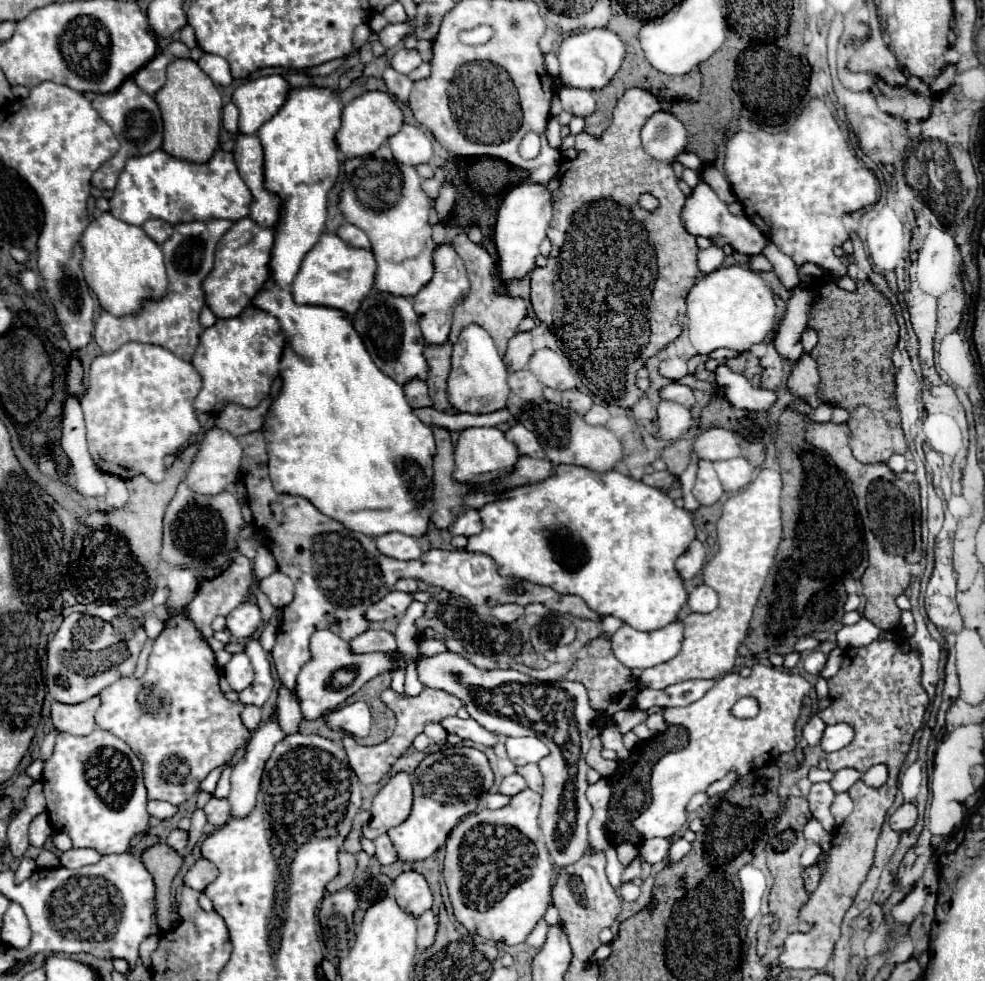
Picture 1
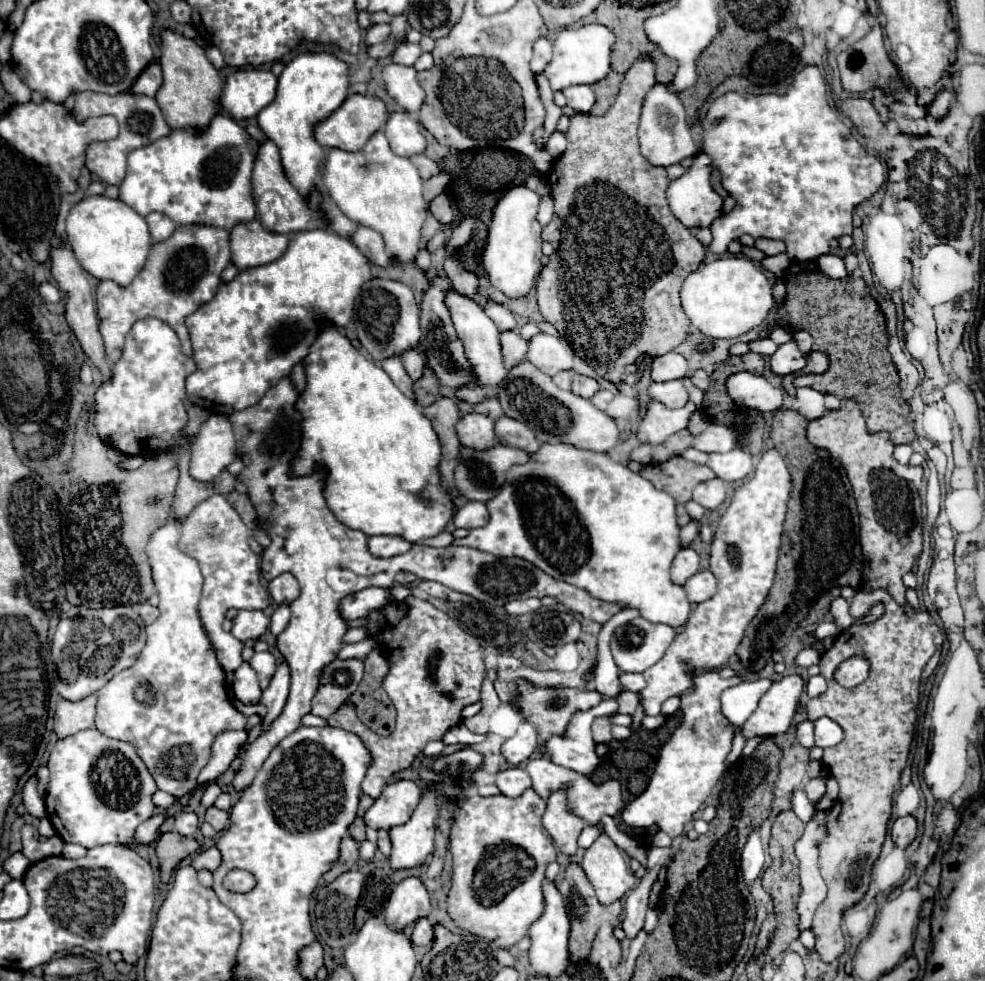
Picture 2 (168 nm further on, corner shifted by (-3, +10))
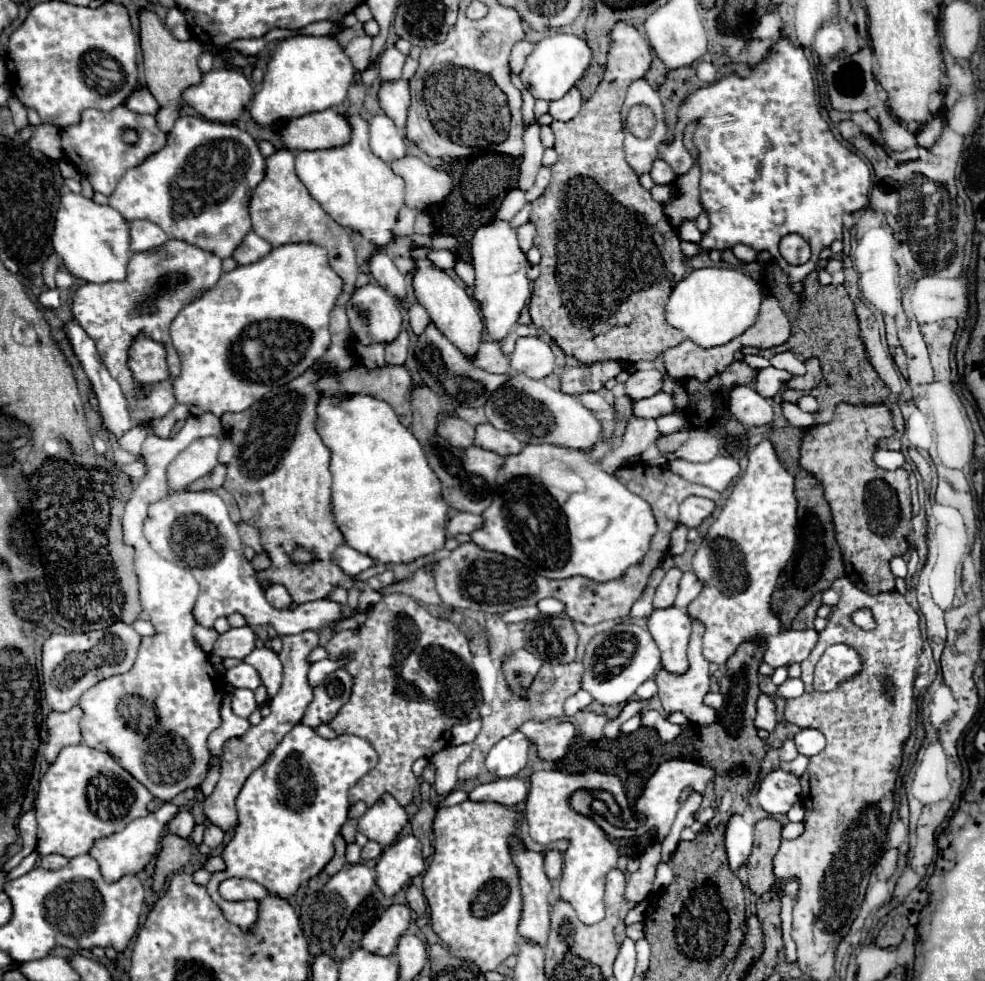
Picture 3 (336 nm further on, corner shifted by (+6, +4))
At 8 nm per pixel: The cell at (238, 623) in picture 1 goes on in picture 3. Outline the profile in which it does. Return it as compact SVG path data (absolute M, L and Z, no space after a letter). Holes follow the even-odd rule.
M240 626L240 628L230 628L228 632L220 634L216 638L216 656L220 658L244 658L254 650L256 634L250 626Z

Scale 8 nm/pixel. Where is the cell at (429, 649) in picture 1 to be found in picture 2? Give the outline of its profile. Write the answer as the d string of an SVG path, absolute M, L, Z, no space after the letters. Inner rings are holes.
M411 594L405 598L405 604L405 616L391 628L393 638L381 644L381 654L389 664L383 688L397 710L395 732L379 736L359 720L355 706L349 702L327 720L329 726L355 732L363 738L365 746L369 746L373 766L367 770L361 788L373 800L379 798L393 774L411 768L413 760L423 754L427 742L441 740L447 730L461 724L461 710L481 700L481 684L485 680L485 658L475 636L461 630L455 620L427 600L419 600Z

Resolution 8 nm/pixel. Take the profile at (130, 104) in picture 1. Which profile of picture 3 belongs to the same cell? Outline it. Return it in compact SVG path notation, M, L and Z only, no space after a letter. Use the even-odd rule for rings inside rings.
M124 104L116 106L112 112L86 108L80 114L80 124L62 128L60 134L66 158L82 172L82 176L90 180L96 192L106 196L114 192L126 170L138 166L146 156L158 152L166 144L166 134L158 128L154 116L132 112Z

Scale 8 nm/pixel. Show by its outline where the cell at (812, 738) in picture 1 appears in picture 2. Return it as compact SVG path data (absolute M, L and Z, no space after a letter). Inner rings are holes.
M807 720L807 722L801 722L797 726L797 740L803 748L813 748L813 724Z

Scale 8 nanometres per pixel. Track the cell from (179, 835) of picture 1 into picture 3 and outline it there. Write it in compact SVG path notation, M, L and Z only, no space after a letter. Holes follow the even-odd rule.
M180 810L170 822L168 822L168 832L176 834L180 838L190 838L194 830L194 816L188 810Z

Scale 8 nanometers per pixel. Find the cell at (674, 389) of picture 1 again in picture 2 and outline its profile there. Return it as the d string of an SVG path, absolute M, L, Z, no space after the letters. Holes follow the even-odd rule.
M681 380L651 384L649 398L665 404L667 408L681 408L681 406L687 404L687 390L681 384Z

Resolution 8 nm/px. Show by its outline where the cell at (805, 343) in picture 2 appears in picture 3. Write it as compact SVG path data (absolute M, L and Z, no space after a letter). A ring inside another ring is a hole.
M790 350L772 356L772 358L770 358L770 366L788 370L790 374L806 374L806 366L804 366L804 362L800 362Z

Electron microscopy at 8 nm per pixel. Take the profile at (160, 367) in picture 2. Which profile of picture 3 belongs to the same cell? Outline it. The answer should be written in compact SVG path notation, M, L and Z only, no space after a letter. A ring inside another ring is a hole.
M144 332L134 336L128 350L128 368L132 372L134 382L152 386L170 378L166 364L166 348L148 338Z

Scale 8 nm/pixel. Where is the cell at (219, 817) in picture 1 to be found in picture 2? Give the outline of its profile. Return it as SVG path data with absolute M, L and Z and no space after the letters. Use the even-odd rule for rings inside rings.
M207 808L207 814L205 814L205 820L215 828L215 832L221 832L225 830L227 822L229 822L229 812L225 810L217 810L217 808Z

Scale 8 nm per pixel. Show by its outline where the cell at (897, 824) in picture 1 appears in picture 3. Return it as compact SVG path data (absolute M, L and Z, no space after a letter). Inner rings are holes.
M898 848L886 850L886 854L880 858L880 862L876 866L876 874L880 878L890 878L896 872L896 860L898 860Z

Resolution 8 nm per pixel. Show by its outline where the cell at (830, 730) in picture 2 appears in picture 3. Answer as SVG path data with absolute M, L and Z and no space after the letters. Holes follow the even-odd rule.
M804 728L800 730L796 736L794 736L794 742L796 742L796 748L800 754L804 756L816 756L824 750L826 746L826 740L824 740L824 734L818 732L818 730L812 730L812 728Z

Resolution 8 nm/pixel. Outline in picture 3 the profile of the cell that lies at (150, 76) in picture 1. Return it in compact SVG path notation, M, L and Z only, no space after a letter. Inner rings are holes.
M144 86L144 88L138 88L130 94L130 98L126 100L126 106L132 108L132 112L138 112L138 114L156 114L158 112L158 102L154 100L154 96L150 94L150 90Z

